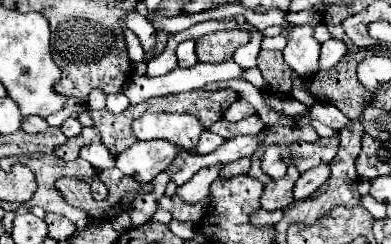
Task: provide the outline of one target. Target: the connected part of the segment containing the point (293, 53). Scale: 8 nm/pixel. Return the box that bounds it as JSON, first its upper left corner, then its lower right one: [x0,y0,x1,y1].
[284,26,320,76]

